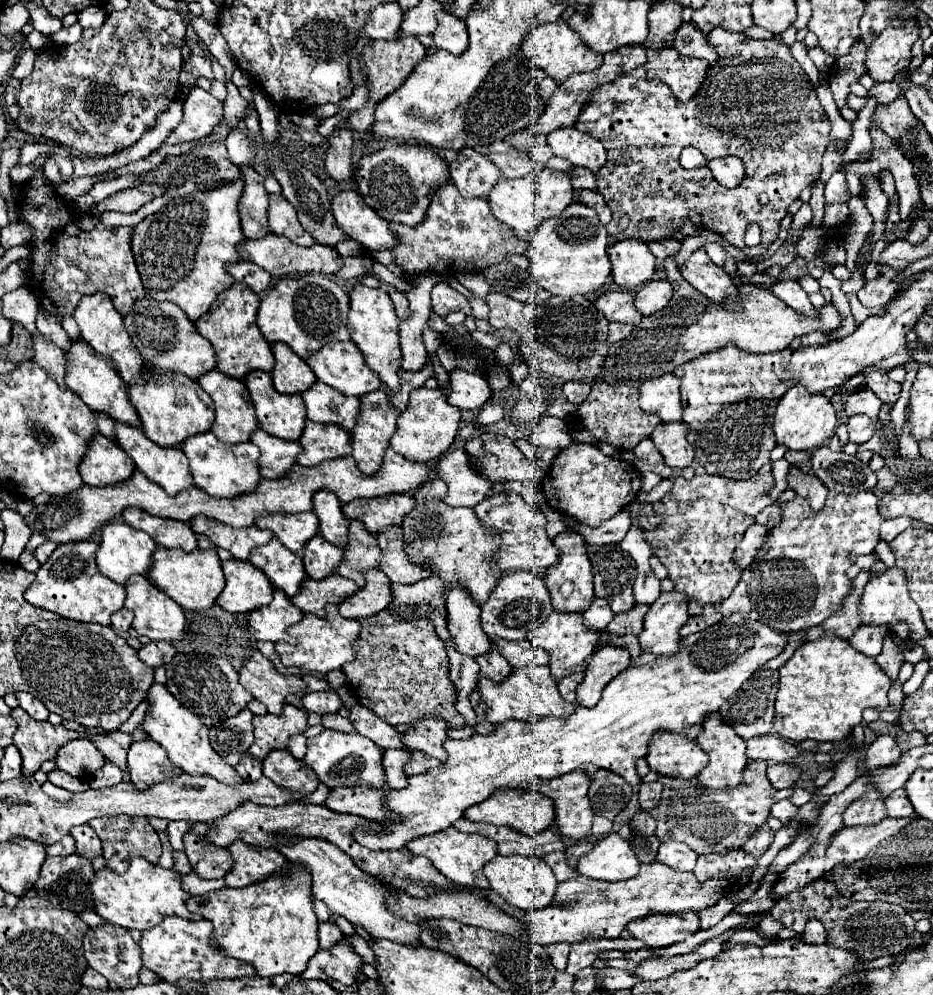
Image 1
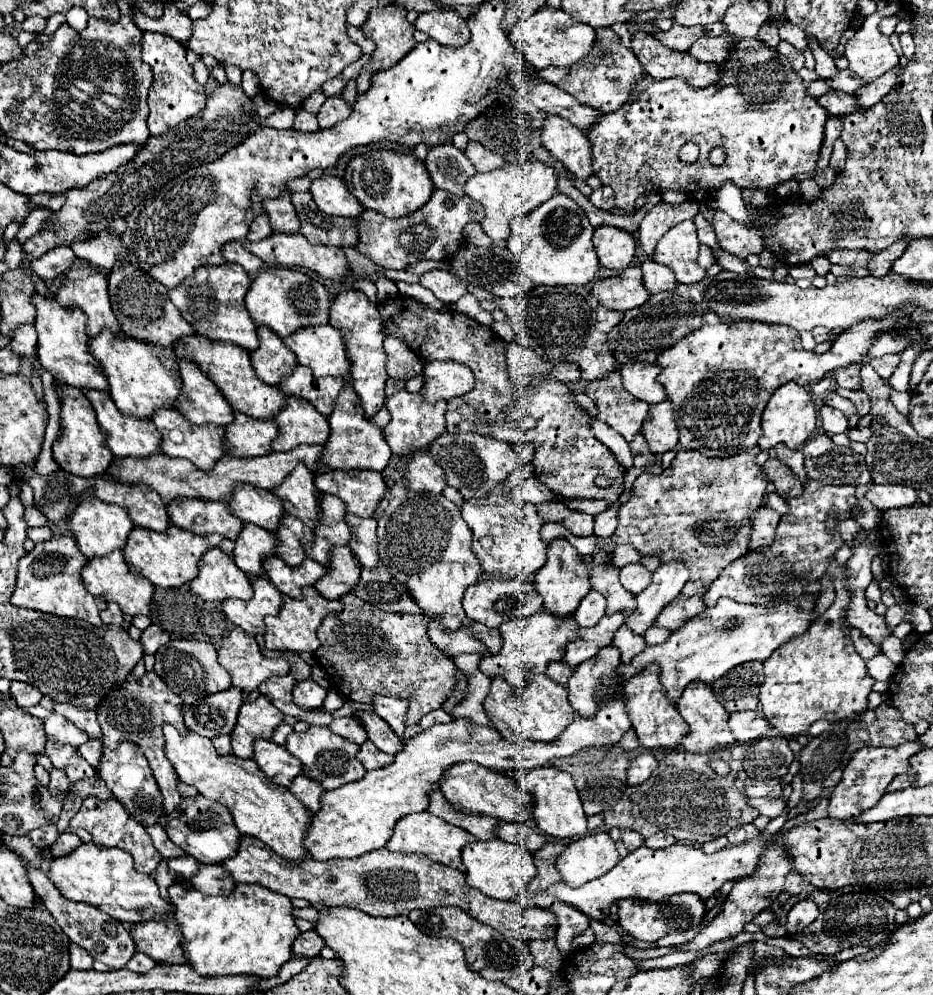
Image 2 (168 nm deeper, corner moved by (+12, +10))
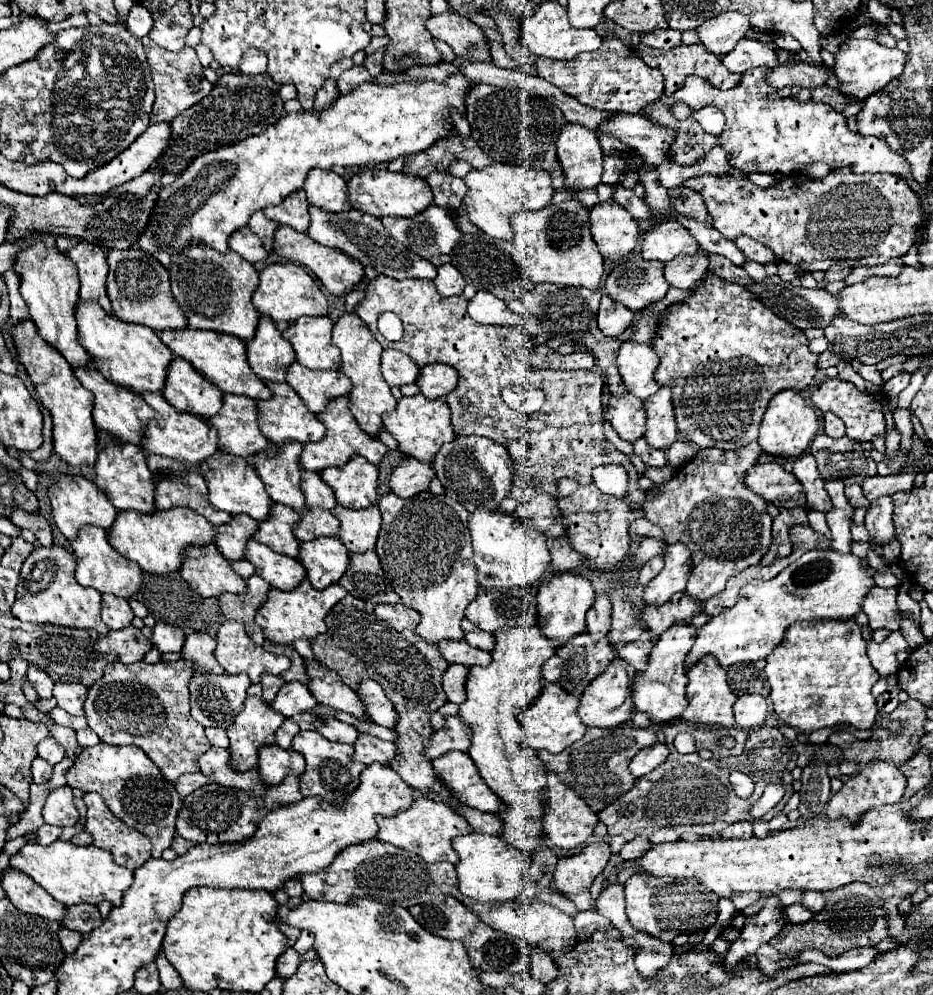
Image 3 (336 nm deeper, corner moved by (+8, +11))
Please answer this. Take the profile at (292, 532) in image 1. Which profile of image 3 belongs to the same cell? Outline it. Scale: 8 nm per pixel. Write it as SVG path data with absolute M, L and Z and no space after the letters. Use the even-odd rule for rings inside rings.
M216 452L214 456L202 462L202 470L206 476L206 484L208 484L208 500L214 508L230 512L232 516L248 514L256 522L268 520L270 510L272 510L272 498L268 496L264 482L256 474L256 470L248 464L246 458Z

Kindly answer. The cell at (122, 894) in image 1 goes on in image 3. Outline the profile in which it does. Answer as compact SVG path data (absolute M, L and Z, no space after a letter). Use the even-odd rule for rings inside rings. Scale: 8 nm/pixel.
M56 840L48 846L42 844L26 844L22 846L12 858L10 868L18 868L24 874L28 874L34 882L38 882L54 900L62 902L64 906L72 904L94 904L108 900L112 906L122 904L122 894L128 890L132 882L132 870L118 866L112 860L112 854L108 850L96 848L96 846L74 846L72 842Z

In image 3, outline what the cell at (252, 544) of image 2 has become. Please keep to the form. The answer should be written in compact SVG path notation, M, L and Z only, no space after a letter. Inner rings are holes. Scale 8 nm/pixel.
M232 516L230 524L216 526L216 546L228 560L242 560L248 540L258 530L258 522L250 516Z

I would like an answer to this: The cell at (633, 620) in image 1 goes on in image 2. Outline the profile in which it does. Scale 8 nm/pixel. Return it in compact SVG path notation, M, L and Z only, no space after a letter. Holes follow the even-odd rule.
M620 613L604 615L598 625L588 629L578 629L578 637L566 645L566 653L562 661L576 669L580 663L596 657L596 653L602 647L608 647L612 643L614 633L624 625L626 617L620 617Z

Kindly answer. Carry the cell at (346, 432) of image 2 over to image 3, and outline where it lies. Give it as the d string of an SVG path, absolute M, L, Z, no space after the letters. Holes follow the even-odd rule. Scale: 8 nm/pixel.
M334 398L322 414L318 414L318 420L324 422L326 426L326 436L316 442L316 444L304 444L304 452L300 456L300 464L304 470L310 472L322 472L324 468L330 466L344 466L352 456L362 456L372 464L378 464L384 454L388 452L388 446L382 444L378 438L366 436L366 432L356 424L350 408L348 408L348 398Z

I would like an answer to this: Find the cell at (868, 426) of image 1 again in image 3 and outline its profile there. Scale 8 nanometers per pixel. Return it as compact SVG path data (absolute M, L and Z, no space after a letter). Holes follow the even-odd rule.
M824 412L824 432L832 438L842 438L844 436L844 422L832 412Z

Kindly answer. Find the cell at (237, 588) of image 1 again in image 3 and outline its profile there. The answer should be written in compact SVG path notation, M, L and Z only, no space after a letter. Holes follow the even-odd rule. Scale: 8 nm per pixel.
M216 544L188 548L180 574L204 598L224 592L246 592L246 582L230 568L230 562L224 560Z

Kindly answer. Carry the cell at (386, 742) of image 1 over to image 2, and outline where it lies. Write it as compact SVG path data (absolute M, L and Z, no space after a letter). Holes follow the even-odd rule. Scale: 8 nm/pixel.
M342 717L342 719L334 719L328 729L332 729L332 733L348 739L348 741L354 741L356 745L362 745L368 737L364 733L364 727L354 721L354 717Z

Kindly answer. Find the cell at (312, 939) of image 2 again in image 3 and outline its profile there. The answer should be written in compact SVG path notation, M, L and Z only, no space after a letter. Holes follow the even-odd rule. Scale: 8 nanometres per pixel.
M288 948L288 950L278 958L278 964L276 964L278 976L290 978L290 976L296 972L296 968L300 966L300 962L302 962L302 956L300 956L294 948Z

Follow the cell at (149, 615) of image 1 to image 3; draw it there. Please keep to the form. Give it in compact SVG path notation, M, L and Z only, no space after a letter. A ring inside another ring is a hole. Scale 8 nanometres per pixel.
M86 526L80 530L78 538L72 542L72 550L78 558L76 566L76 580L82 586L90 586L102 594L114 594L124 600L132 600L140 592L140 580L142 580L142 570L136 562L126 560L120 556L112 544L108 542L106 530L98 526Z

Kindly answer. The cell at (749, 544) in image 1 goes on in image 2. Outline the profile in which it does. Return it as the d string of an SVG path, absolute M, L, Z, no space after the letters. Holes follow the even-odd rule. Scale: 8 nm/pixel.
M762 507L754 513L754 521L752 521L752 537L750 537L750 549L760 549L760 547L768 547L774 541L774 533L776 533L776 525L780 521L780 513Z

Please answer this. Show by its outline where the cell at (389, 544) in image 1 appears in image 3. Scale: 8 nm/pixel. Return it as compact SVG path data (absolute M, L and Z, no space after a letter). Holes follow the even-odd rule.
M334 506L332 514L340 520L340 540L348 552L366 552L376 546L378 530L382 524L380 512L376 506L350 510L344 506Z

